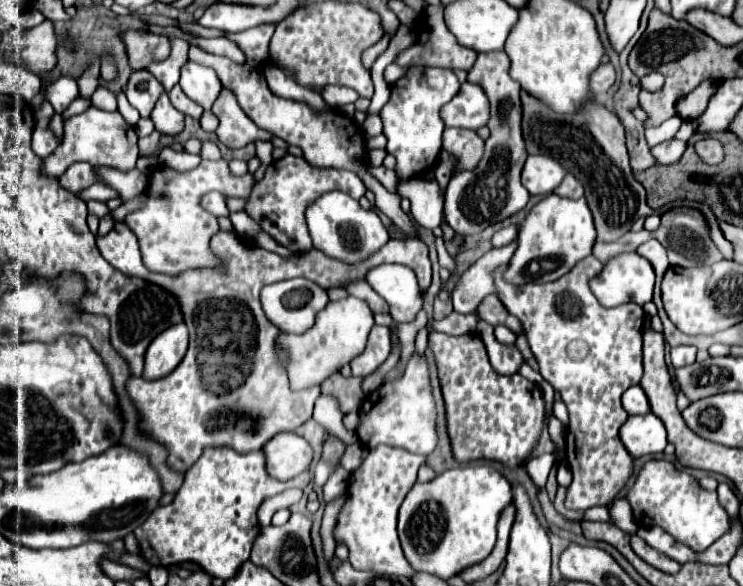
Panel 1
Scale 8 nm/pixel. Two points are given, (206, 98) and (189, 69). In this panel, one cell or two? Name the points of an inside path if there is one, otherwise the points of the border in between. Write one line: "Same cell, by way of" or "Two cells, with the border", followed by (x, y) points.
Same cell, by way of (199, 82)

